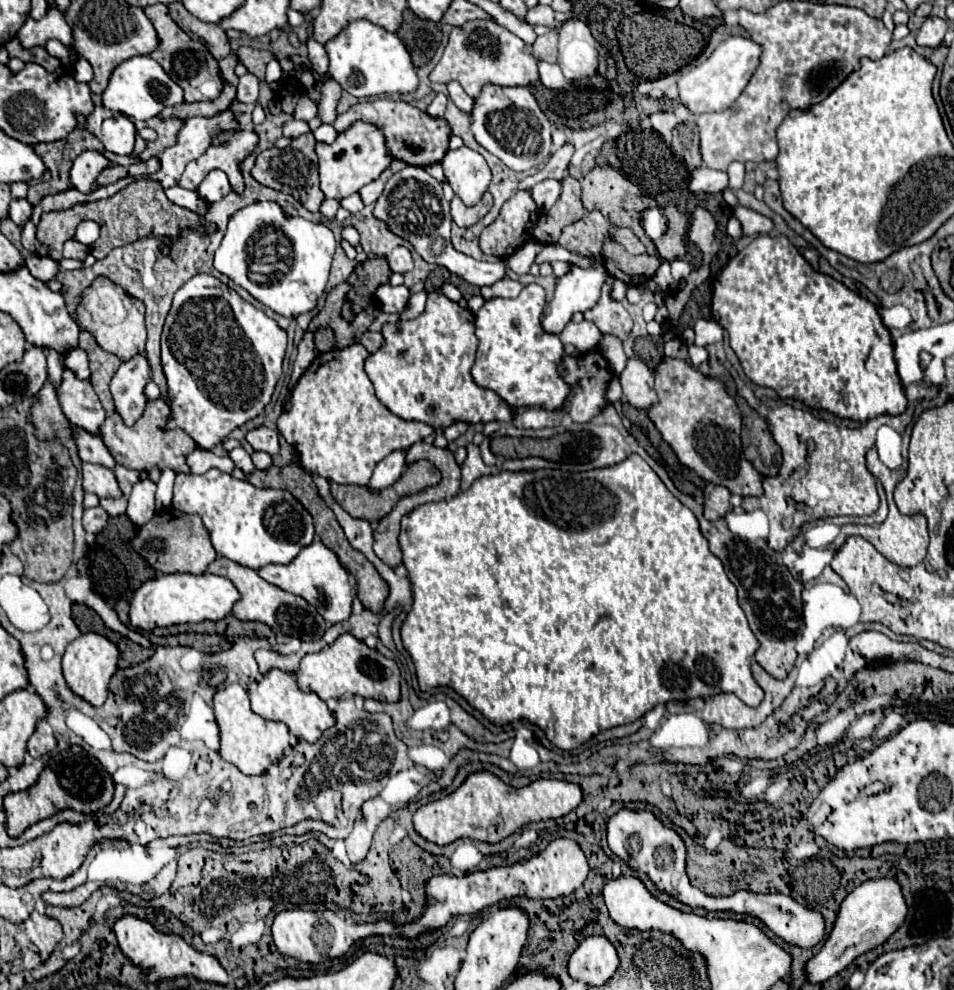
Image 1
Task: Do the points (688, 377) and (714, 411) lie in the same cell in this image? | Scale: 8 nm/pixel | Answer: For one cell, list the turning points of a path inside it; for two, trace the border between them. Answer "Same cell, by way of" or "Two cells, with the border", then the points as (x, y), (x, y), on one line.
Same cell, by way of (705, 392)

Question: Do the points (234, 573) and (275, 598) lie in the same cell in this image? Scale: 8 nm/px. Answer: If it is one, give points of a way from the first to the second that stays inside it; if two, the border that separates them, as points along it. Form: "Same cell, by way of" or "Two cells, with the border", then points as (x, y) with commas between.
Same cell, by way of (264, 599)

